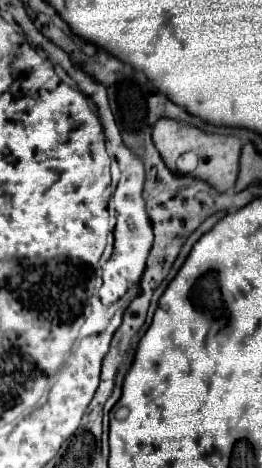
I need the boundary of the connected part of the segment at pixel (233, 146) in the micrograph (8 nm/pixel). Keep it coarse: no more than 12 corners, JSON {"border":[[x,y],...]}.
{"border":[[158,119],[154,145],[174,171],[194,151],[202,177],[230,191],[238,177],[238,135],[206,133]]}

